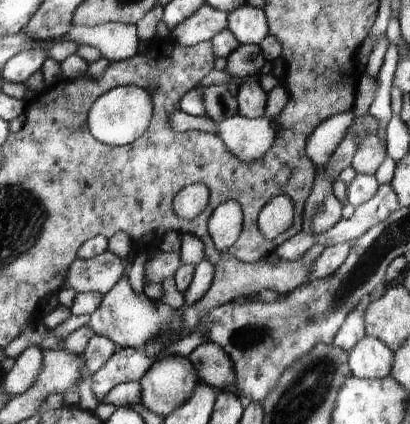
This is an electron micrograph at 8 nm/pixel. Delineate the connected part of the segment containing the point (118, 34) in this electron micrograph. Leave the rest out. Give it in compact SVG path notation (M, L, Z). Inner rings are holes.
M108 22L94 27L72 25L66 36L58 40L72 40L78 46L96 48L110 63L128 60L139 52L139 37L134 24Z

